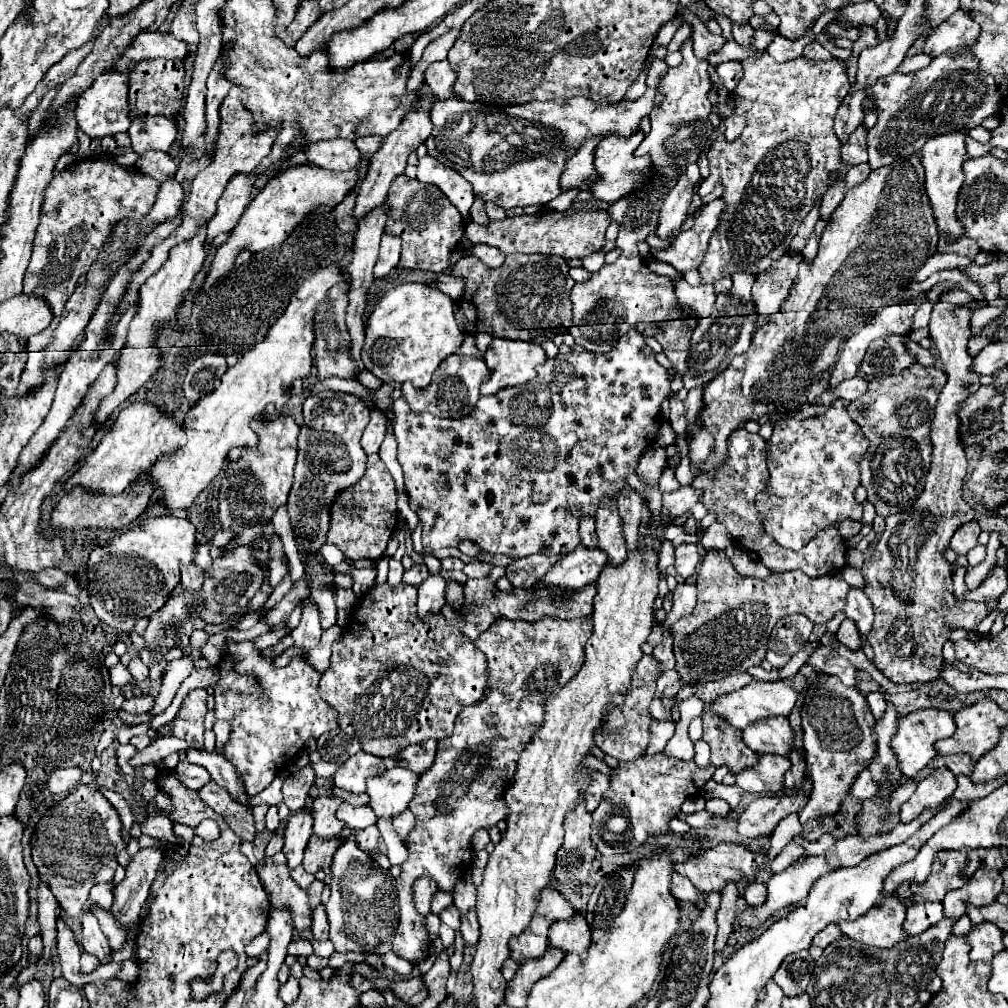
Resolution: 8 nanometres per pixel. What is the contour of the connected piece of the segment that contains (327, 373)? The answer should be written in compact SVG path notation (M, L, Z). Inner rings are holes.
M341 283L329 291L329 305L321 305L317 309L317 323L315 323L315 365L317 365L317 379L323 381L327 377L355 377L357 363L349 357L349 331L345 325L345 305L347 305L347 287Z

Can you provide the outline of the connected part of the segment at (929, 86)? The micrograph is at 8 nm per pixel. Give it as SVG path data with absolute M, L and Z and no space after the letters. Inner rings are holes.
M970 51L967 55L941 55L933 59L929 67L915 73L891 73L889 77L877 81L869 91L877 95L881 111L877 125L871 127L867 135L871 169L911 157L929 137L977 127L981 125L981 119L995 115L1001 107L1001 95L995 81L991 81L991 75L979 71L977 58Z

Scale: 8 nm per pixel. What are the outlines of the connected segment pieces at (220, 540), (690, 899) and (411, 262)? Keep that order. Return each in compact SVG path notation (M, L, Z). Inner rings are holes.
M219 528L215 532L215 535L211 540L211 544L214 545L215 547L224 547L236 537L237 533L235 533L234 531Z
M673 873L673 895L677 901L683 901L683 903L695 903L695 905L705 903L705 895L701 895L697 887L679 873Z
M399 175L387 197L389 205L389 219L385 231L393 231L393 235L399 235L403 239L403 253L401 253L401 267L409 269L429 269L429 271L445 271L449 267L451 253L459 245L465 225L461 213L457 213L457 207L441 193L434 185L427 185L409 179L405 175Z

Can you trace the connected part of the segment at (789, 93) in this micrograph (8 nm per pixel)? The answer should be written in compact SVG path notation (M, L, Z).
M763 55L761 59L747 57L741 61L741 65L745 75L733 91L737 95L733 113L745 115L749 125L733 143L725 137L719 137L711 143L707 153L711 175L699 187L699 193L703 193L703 189L713 189L717 183L725 187L721 197L725 201L725 209L711 235L705 259L697 269L701 275L701 285L715 285L715 281L731 277L733 273L753 273L757 277L767 271L773 261L777 261L781 253L789 249L791 239L795 237L803 219L809 215L809 209L813 209L813 205L841 177L845 177L849 169L853 169L853 165L841 159L841 143L833 129L835 113L851 89L847 71L841 63L823 63L805 57L777 63L769 55Z

